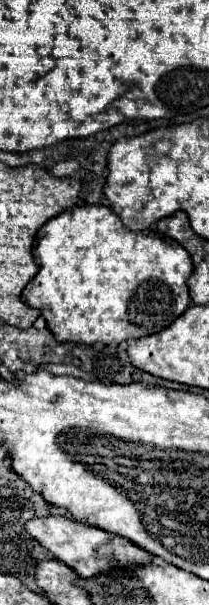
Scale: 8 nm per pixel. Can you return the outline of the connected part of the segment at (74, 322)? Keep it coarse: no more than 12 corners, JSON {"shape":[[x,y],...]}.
{"shape":[[79,205],[37,233],[23,301],[111,345],[191,305],[173,239]]}

